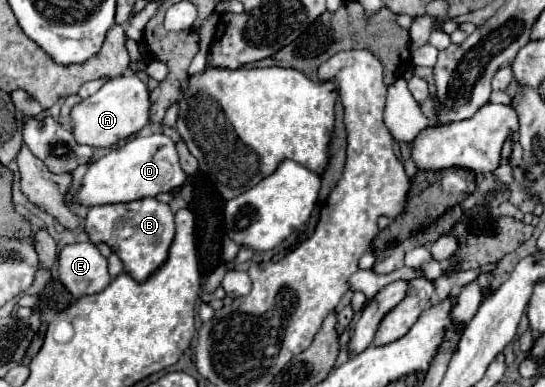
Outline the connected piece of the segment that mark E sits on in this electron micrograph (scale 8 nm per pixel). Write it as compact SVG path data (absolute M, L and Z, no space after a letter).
M71 243L63 247L59 253L59 279L75 298L99 293L111 283L107 259L93 243Z

